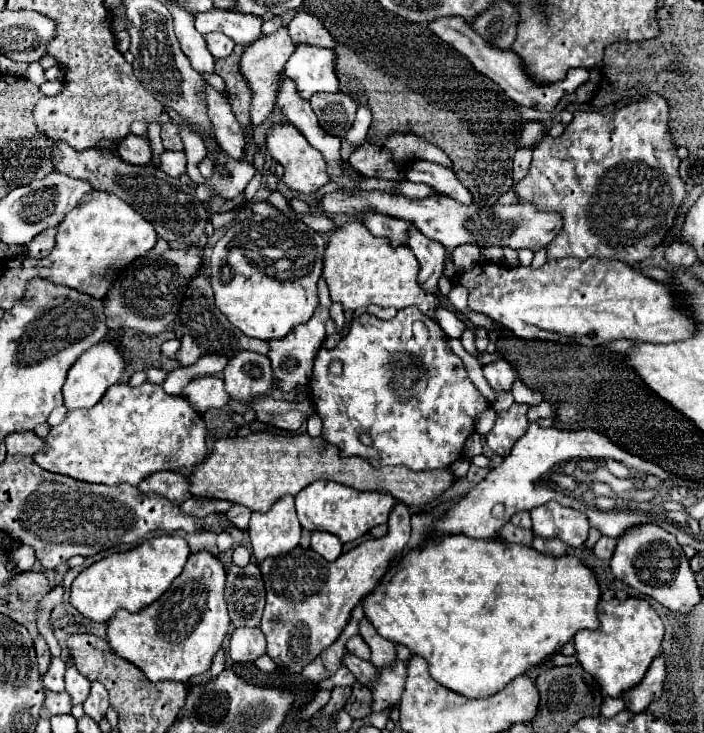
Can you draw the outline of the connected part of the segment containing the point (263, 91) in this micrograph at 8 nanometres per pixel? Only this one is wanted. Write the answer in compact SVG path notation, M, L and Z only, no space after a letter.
M283 27L273 35L263 35L259 41L249 45L245 49L245 53L241 55L239 69L241 69L241 75L249 83L249 89L251 89L249 115L251 115L253 125L261 125L261 123L267 123L271 119L271 111L275 109L275 95L279 89L279 75L283 73L283 67L285 67L287 59L293 55L293 51L295 51L295 45L287 37L287 29Z

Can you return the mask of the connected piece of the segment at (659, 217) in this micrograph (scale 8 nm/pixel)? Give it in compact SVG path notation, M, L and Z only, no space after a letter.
M659 95L645 101L633 101L607 113L575 111L573 121L561 137L543 137L533 149L529 173L513 185L519 203L533 203L539 211L559 213L563 227L545 247L547 259L563 257L611 257L627 265L637 265L651 255L673 227L675 213L683 203L687 189L679 177L679 155L669 133L669 107Z

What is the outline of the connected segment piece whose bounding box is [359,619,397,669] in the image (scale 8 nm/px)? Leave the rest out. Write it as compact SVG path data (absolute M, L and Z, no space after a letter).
M363 619L361 621L361 629L359 629L359 635L365 639L365 643L369 645L371 649L371 663L375 667L381 667L381 669L387 669L387 667L393 667L395 665L395 659L397 659L397 649L391 641L383 639L375 629L371 629L371 625Z

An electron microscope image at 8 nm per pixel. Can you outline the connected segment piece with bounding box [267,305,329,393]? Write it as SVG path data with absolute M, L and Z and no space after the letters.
M317 305L311 321L297 325L295 329L291 329L291 333L287 333L287 337L281 337L279 341L269 341L271 345L271 353L267 353L267 357L271 359L275 377L279 379L279 389L281 391L293 391L297 385L303 385L309 381L311 377L311 367L313 367L313 359L317 355L317 351L321 349L323 341L325 341L325 321L329 319L329 309Z

